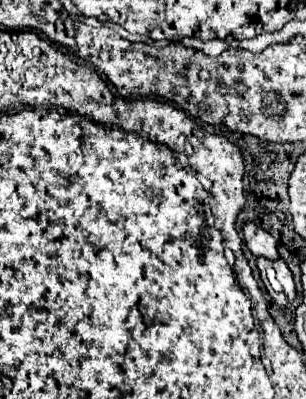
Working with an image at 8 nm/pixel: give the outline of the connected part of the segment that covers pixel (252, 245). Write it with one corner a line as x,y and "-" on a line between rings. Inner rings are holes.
248,222
244,226
244,242
246,242
246,248
256,256
256,258
268,258
268,260
276,260
280,254
278,254
278,248
276,248
276,240
266,232
262,230
258,224
254,222

